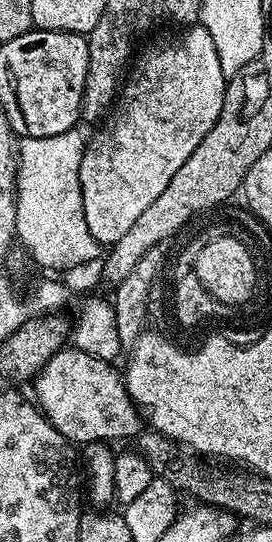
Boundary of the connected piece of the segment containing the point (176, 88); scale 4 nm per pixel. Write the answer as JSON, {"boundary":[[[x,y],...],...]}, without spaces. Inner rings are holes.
{"boundary":[[[191,24],[178,32],[175,38],[158,42],[140,54],[133,59],[108,117],[97,127],[99,130],[95,132],[94,139],[85,143],[80,160],[84,220],[88,220],[88,232],[103,244],[118,242],[120,236],[136,224],[140,212],[144,212],[144,208],[148,208],[148,204],[168,188],[168,180],[172,180],[180,164],[196,152],[196,144],[208,136],[224,104],[228,76],[220,68],[216,44],[212,44],[212,36],[208,36],[205,26]]]}

